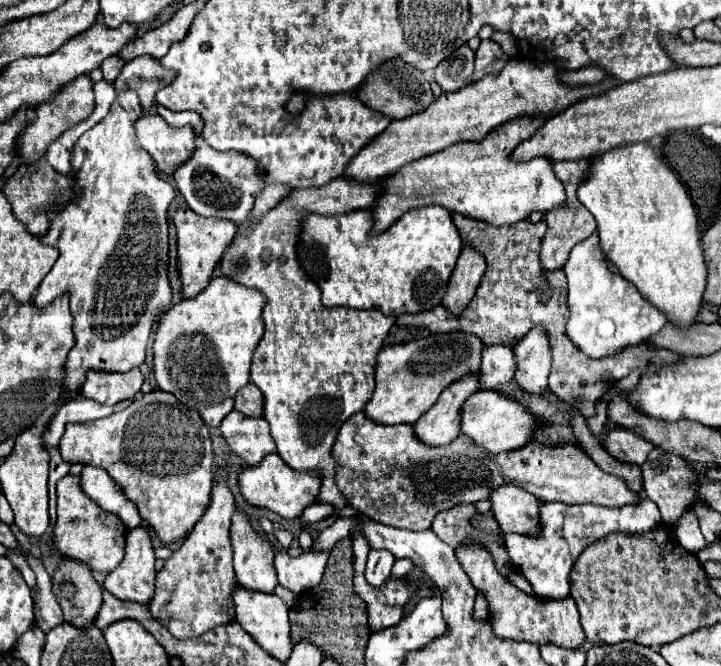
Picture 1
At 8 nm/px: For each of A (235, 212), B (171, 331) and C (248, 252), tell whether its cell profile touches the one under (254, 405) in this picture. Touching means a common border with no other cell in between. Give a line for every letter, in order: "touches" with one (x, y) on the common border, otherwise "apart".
A: apart
B: touches (237, 393)
C: touches (261, 394)

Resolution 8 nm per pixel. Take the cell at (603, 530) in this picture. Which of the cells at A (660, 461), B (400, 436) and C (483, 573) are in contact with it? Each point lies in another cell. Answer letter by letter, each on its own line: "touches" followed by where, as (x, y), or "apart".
A: touches (656, 505)
B: touches (591, 503)
C: touches (551, 599)

